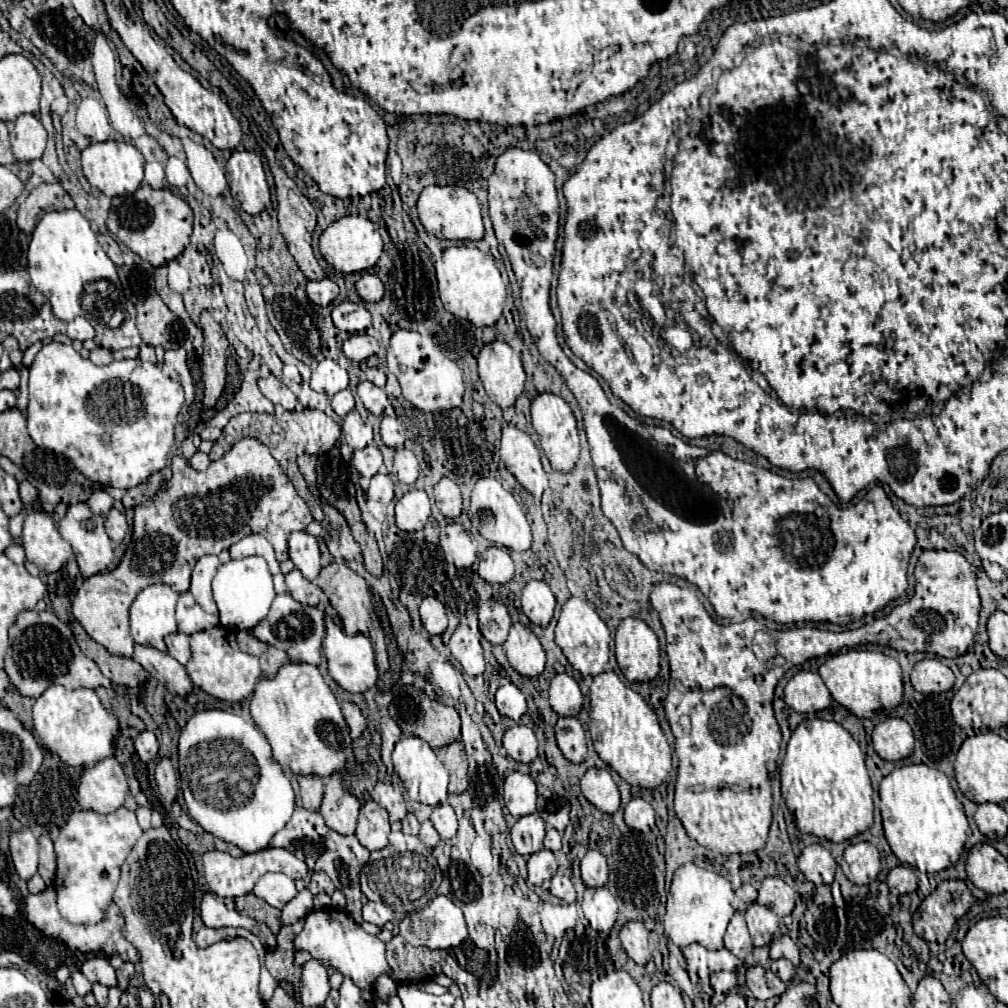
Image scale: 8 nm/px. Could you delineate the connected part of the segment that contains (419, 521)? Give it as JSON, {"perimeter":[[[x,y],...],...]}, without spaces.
{"perimeter":[[[410,490],[396,502],[396,526],[404,532],[418,532],[430,516],[430,500],[424,490]]]}

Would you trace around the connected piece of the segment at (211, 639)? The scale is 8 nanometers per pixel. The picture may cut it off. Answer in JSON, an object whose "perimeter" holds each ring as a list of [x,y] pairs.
{"perimeter":[[[216,626],[206,632],[196,632],[190,636],[190,648],[192,648],[192,658],[186,664],[186,670],[198,688],[226,702],[240,702],[254,692],[254,684],[258,682],[260,676],[258,658],[238,648],[236,634],[232,630]]]}

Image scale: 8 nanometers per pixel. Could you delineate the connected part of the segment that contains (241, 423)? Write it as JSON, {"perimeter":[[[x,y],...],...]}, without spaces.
{"perimeter":[[[300,408],[300,410],[284,411],[278,418],[274,414],[252,414],[252,412],[244,412],[244,414],[238,414],[236,418],[230,418],[228,426],[222,430],[222,436],[214,442],[212,450],[210,450],[210,460],[218,460],[222,458],[238,440],[242,438],[256,438],[260,440],[264,446],[270,446],[274,450],[274,458],[278,460],[278,464],[282,466],[282,470],[288,474],[290,482],[294,484],[296,492],[306,500],[312,516],[316,522],[322,522],[324,514],[320,510],[320,504],[314,500],[314,496],[310,494],[300,470],[296,463],[296,448],[300,452],[312,455],[318,455],[319,452],[329,452],[330,448],[338,442],[342,430],[340,430],[340,424],[334,422],[330,416],[326,416],[324,412],[320,410],[308,410],[308,408]]]}

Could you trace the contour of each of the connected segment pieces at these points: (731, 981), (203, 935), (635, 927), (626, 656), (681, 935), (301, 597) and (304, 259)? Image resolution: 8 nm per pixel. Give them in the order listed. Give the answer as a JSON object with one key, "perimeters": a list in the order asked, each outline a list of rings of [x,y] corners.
{"perimeters":[[[[730,972],[714,974],[714,986],[716,986],[716,992],[718,994],[726,994],[730,988],[736,986],[736,976],[730,974]]],[[[202,928],[202,930],[196,932],[194,942],[196,942],[198,948],[206,948],[206,946],[210,946],[210,944],[214,944],[214,942],[220,942],[220,940],[226,940],[226,938],[232,938],[232,936],[244,936],[244,938],[252,940],[252,944],[254,944],[254,946],[258,948],[258,952],[260,952],[260,958],[264,958],[266,948],[262,946],[262,942],[260,942],[252,932],[248,932],[248,930],[244,930],[244,928]]],[[[628,922],[620,930],[620,942],[622,948],[626,950],[628,958],[632,958],[636,964],[648,964],[652,958],[650,952],[650,942],[648,942],[648,930],[644,928],[642,922]]],[[[638,618],[622,620],[614,644],[616,662],[628,682],[650,682],[660,672],[660,644],[646,622]]],[[[684,864],[674,872],[668,902],[666,902],[666,916],[664,916],[664,930],[666,936],[680,948],[698,942],[704,948],[720,950],[724,948],[724,932],[726,926],[734,914],[732,908],[734,890],[730,886],[730,880],[722,874],[716,874],[712,870],[706,870],[696,864]]],[[[292,570],[290,574],[286,574],[286,586],[288,586],[288,594],[292,594],[292,598],[296,598],[300,604],[304,606],[318,606],[320,598],[322,598],[322,590],[312,584],[310,580],[306,580],[300,570]]],[[[276,160],[270,162],[270,172],[274,174],[274,182],[276,182],[276,198],[278,198],[278,222],[280,222],[280,232],[288,244],[290,254],[294,256],[298,268],[304,272],[304,276],[308,280],[324,280],[326,274],[320,268],[318,260],[314,258],[312,252],[312,232],[316,228],[316,212],[312,208],[312,204],[308,202],[308,198],[302,194],[302,190],[296,186],[296,182],[292,178],[288,178],[288,174],[276,164]]]]}

